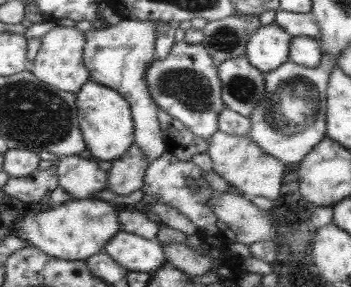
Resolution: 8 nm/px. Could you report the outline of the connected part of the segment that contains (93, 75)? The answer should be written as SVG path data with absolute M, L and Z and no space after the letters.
M122 19L116 25L102 28L91 28L85 31L84 66L88 68L90 81L111 87L122 94L130 104L131 115L134 121L134 144L139 146L142 155L149 162L162 158L167 151L166 141L161 133L157 119L158 104L152 100L148 92L148 84L144 75L157 61L156 57L156 20L129 20Z

